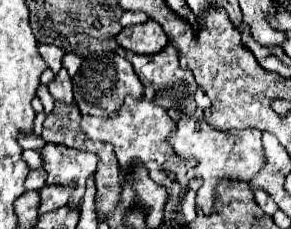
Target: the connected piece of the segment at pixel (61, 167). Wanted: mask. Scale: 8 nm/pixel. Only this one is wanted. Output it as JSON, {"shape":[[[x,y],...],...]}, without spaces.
{"shape":[[[45,144],[41,148],[43,170],[47,172],[47,184],[75,186],[69,200],[71,206],[79,206],[85,194],[85,180],[97,170],[99,158],[87,150],[69,148],[65,144]]]}

